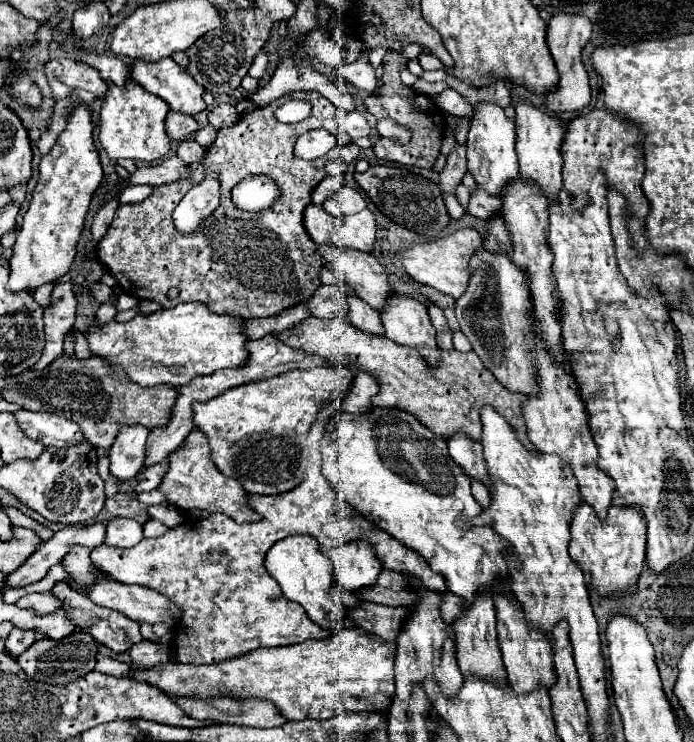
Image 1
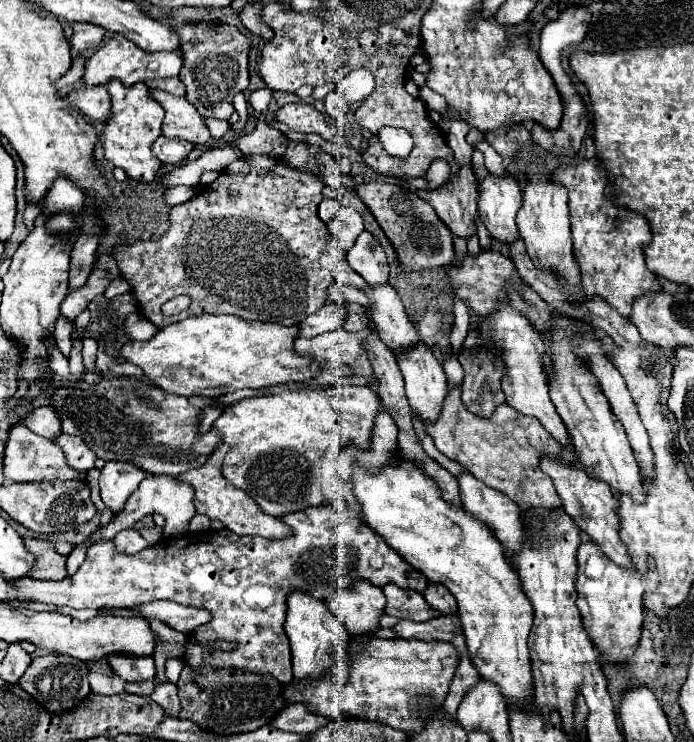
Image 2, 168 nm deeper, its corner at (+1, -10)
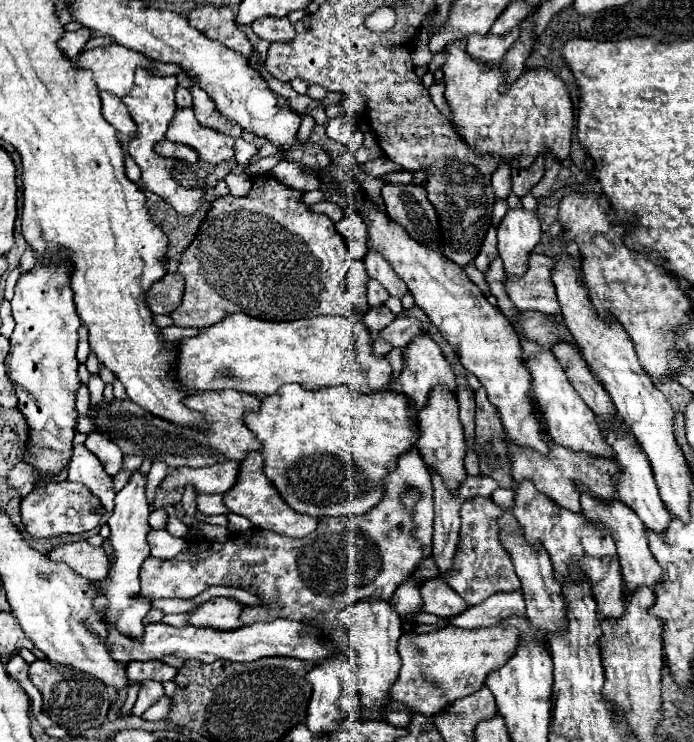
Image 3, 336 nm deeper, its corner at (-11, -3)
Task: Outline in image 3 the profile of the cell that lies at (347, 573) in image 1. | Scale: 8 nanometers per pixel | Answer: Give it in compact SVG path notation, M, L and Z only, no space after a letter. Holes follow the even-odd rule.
M366 598L340 610L338 618L346 626L350 634L350 646L356 652L354 660L358 666L358 694L364 708L364 718L376 720L380 708L390 702L388 686L392 686L392 680L396 680L396 672L400 670L400 656L396 656L396 640L402 636L400 616L396 614L390 600Z

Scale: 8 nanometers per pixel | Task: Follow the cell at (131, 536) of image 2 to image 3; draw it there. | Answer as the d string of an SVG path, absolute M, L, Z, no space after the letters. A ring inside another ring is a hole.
M150 530L148 544L150 544L150 554L162 560L172 558L184 552L184 548L188 548L184 538L174 538L172 534L168 534L168 530Z

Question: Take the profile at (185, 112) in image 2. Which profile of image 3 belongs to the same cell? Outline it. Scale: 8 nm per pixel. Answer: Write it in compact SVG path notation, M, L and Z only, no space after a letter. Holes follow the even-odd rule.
M192 106L180 108L166 132L168 140L192 146L208 164L222 164L234 158L234 138L196 120Z

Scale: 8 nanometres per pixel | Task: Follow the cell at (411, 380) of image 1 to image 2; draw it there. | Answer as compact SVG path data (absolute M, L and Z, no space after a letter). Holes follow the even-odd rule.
M454 387L444 399L440 419L436 423L426 423L424 427L426 433L434 439L440 453L444 453L448 459L458 461L464 469L468 469L476 479L484 481L488 487L508 495L520 505L522 511L562 507L552 479L548 479L540 471L540 459L544 455L552 455L554 459L568 459L570 463L574 463L576 455L570 449L558 445L536 417L522 415L502 403L496 407L490 419L482 419L464 407L460 399L460 389Z

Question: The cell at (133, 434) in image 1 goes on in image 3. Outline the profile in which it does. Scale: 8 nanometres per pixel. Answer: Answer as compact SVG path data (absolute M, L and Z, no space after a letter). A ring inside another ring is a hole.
M134 470L126 486L116 494L116 508L108 520L110 526L110 542L116 554L116 560L110 568L110 584L104 584L104 596L108 598L110 606L106 610L106 620L116 624L120 632L126 636L140 636L144 632L144 616L150 610L150 602L140 598L140 580L138 580L138 570L142 560L148 558L148 542L146 542L146 528L150 530L148 524L148 514L150 514L150 504L146 498L146 480L148 476L142 474L140 470Z

